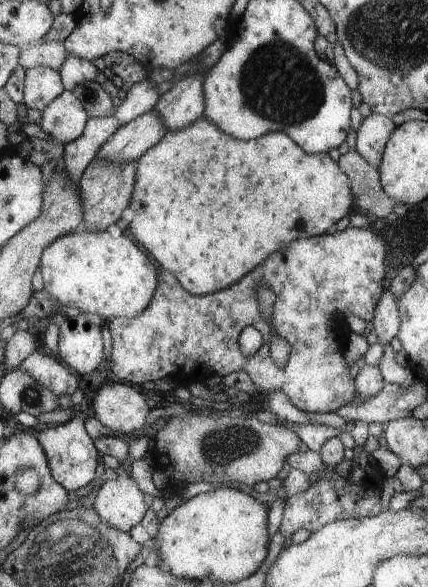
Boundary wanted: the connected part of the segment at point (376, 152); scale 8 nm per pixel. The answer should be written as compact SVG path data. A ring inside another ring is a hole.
M373 113L362 118L362 125L357 131L356 151L377 168L383 161L384 150L395 129L392 117Z

